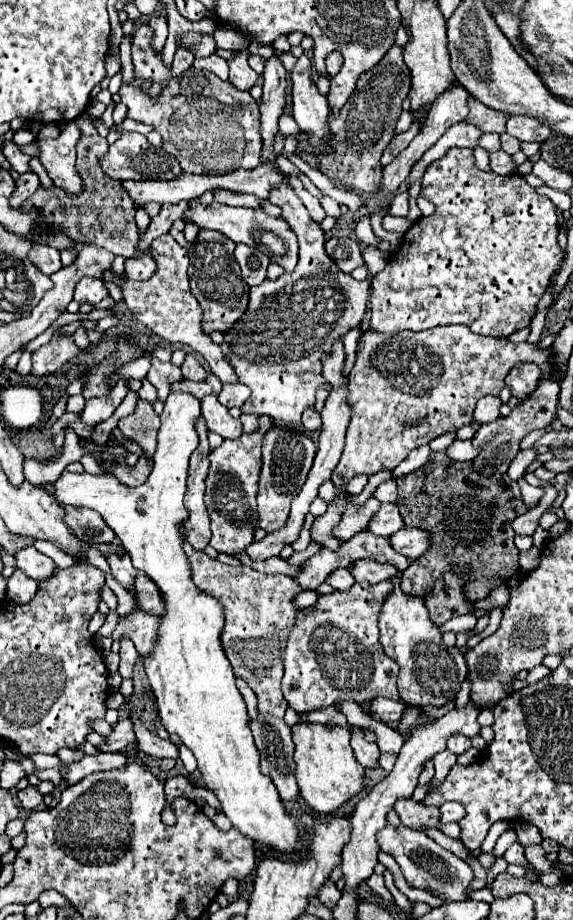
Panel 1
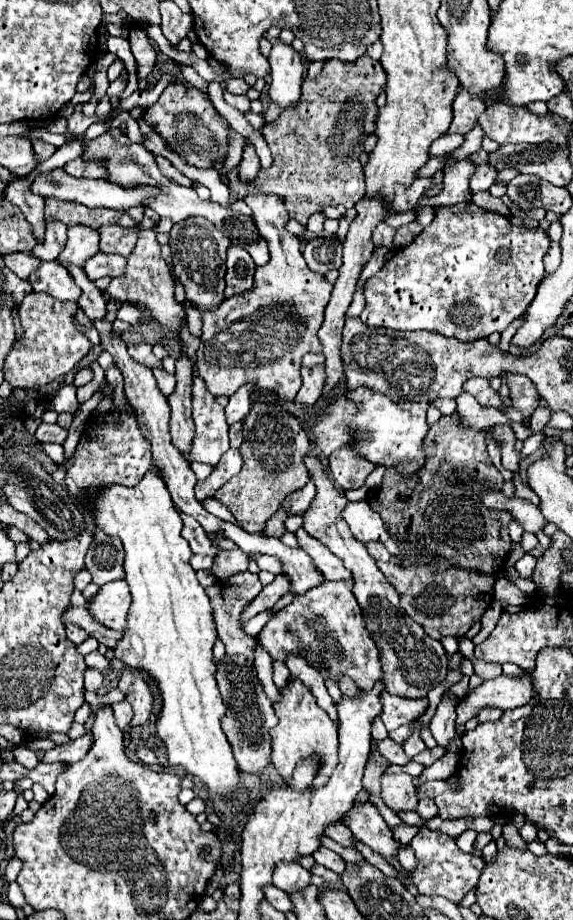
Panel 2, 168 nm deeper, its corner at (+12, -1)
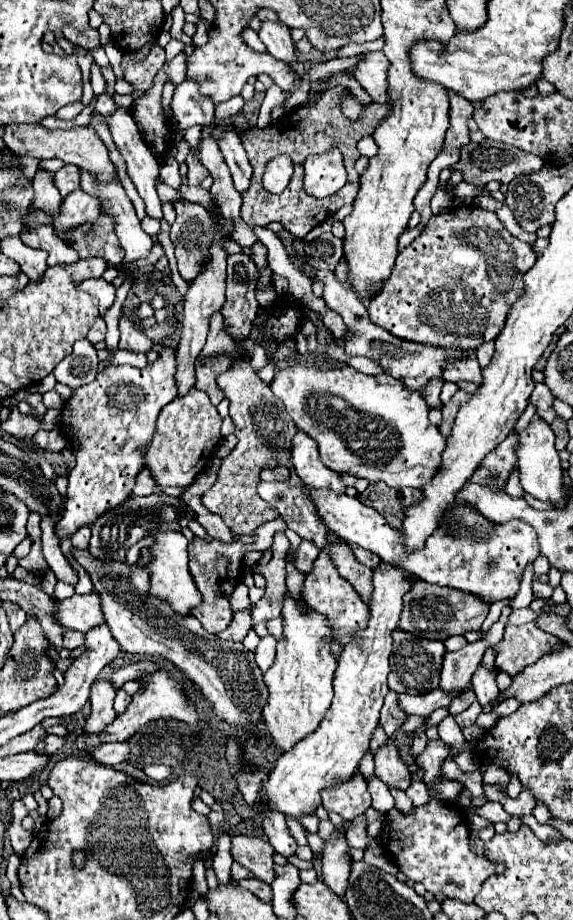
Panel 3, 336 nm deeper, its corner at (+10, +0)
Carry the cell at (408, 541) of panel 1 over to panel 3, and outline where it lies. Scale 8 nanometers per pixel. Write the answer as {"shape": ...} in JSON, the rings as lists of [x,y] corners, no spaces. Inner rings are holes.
{"shape":[[[354,548],[354,556],[358,562],[362,562],[368,568],[376,568],[382,562],[376,554],[372,554],[370,550],[364,550],[364,548]]]}

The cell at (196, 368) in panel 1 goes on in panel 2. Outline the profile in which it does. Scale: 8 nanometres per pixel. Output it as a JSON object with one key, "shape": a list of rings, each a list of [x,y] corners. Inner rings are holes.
{"shape":[[[194,375],[192,379],[192,417],[196,425],[194,447],[186,459],[216,465],[220,457],[228,451],[228,423],[224,417],[224,407],[216,403],[210,395],[206,383]]]}

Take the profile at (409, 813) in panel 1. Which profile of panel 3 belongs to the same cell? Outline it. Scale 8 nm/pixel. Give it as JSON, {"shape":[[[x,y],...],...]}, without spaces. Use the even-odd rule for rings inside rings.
{"shape":[[[388,740],[382,748],[374,752],[374,762],[376,762],[376,776],[384,780],[384,784],[400,790],[406,790],[410,786],[408,768],[402,762],[400,752],[392,740]]]}

